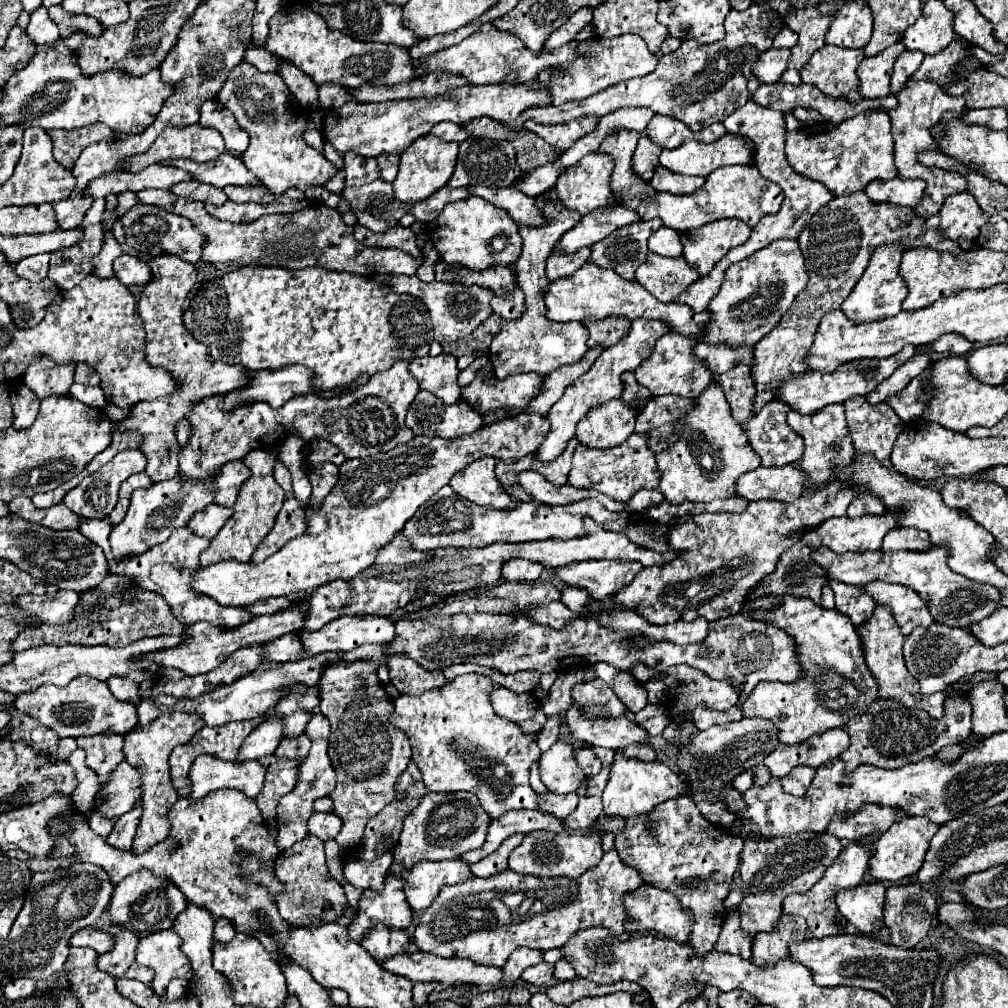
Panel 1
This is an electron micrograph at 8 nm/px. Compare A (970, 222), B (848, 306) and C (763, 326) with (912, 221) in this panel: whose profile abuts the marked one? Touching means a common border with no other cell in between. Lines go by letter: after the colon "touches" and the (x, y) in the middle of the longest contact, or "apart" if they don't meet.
A: touches (946, 236)
B: touches (868, 264)
C: touches (795, 297)

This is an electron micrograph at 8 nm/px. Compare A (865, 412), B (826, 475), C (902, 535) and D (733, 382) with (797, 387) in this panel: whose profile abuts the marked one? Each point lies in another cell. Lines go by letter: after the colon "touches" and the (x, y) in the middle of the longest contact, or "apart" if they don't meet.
A: touches (854, 396)
B: touches (816, 410)
C: apart
D: apart

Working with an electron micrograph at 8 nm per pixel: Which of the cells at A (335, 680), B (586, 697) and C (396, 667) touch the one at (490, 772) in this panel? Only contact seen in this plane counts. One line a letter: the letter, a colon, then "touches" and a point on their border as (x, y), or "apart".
A: touches (401, 730)
B: apart
C: touches (425, 691)

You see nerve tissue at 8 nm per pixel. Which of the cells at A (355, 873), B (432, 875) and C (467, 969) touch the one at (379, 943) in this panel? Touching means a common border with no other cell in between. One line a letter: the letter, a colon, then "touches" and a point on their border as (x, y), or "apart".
A: apart
B: apart
C: touches (392, 955)

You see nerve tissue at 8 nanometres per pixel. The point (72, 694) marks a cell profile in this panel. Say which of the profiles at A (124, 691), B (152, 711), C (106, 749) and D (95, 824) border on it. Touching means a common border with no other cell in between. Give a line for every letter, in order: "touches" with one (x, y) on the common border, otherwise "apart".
A: touches (118, 698)
B: touches (137, 714)
C: touches (101, 733)
D: apart

